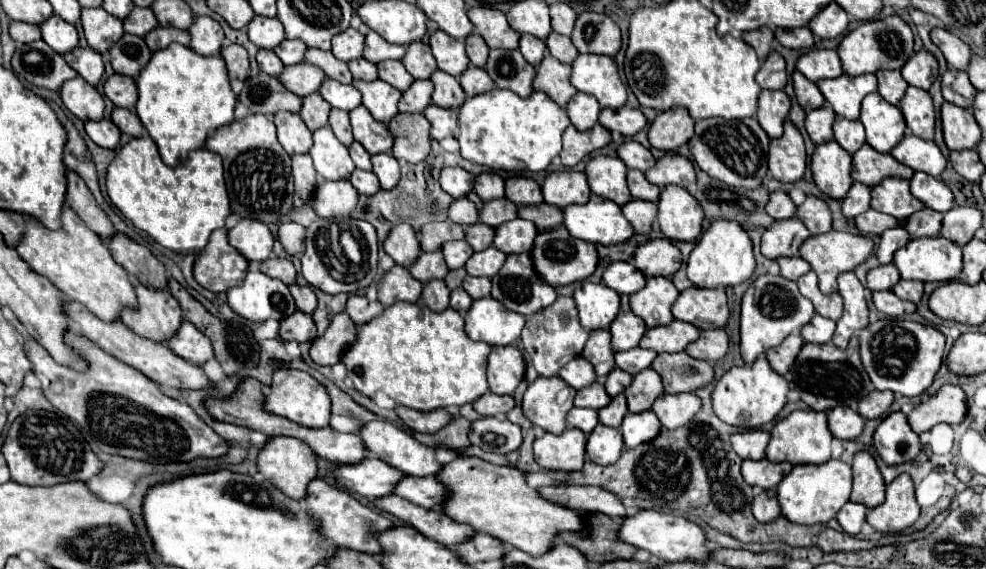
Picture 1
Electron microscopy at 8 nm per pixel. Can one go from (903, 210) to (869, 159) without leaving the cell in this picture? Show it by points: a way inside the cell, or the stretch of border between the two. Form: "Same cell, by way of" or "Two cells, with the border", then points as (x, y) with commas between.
Two cells, with the border (871, 188), (875, 187), (875, 185), (880, 185), (881, 181), (884, 181), (887, 177), (898, 177), (899, 179), (910, 181)

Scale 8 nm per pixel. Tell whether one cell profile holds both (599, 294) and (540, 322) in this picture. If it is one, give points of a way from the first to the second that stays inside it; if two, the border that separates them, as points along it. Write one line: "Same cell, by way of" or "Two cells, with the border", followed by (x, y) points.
Two cells, with the border (573, 297), (575, 298), (577, 309), (579, 310), (579, 319), (581, 320), (581, 325), (583, 325), (583, 327), (590, 332)

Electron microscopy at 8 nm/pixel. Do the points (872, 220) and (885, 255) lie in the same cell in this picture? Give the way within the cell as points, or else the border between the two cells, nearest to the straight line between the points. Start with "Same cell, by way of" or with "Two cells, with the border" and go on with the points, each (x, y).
Two cells, with the border (878, 238), (883, 234), (883, 231), (886, 231), (887, 229), (892, 229), (893, 227), (896, 227), (898, 224)

